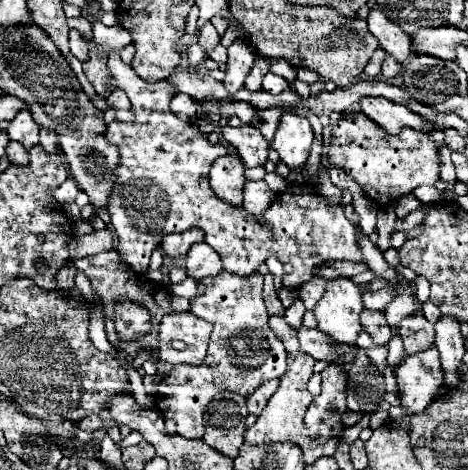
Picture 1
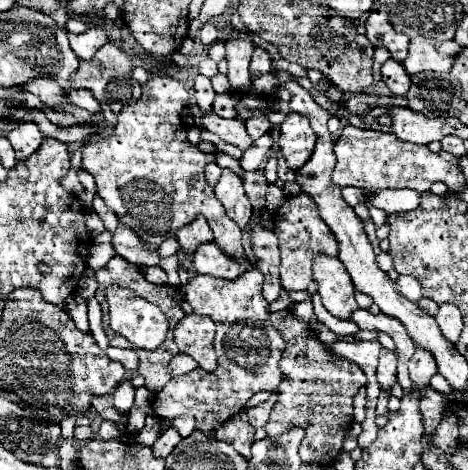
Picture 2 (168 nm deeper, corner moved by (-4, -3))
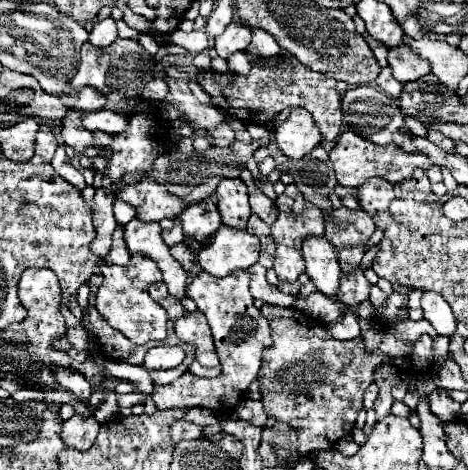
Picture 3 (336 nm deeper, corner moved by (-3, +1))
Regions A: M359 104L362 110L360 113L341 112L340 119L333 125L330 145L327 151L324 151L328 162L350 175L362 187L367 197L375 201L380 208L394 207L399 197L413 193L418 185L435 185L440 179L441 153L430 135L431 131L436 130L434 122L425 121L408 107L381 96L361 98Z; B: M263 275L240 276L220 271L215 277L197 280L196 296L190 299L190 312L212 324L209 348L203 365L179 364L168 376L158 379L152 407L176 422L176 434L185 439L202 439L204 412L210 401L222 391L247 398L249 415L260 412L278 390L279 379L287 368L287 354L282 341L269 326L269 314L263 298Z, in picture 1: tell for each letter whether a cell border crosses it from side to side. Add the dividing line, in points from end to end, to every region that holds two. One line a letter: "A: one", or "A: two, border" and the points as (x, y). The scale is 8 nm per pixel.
A: two, border (360, 112), (363, 112), (390, 134), (397, 134), (405, 127), (429, 133)
B: two, border (278, 380), (276, 378), (267, 380), (247, 398)

